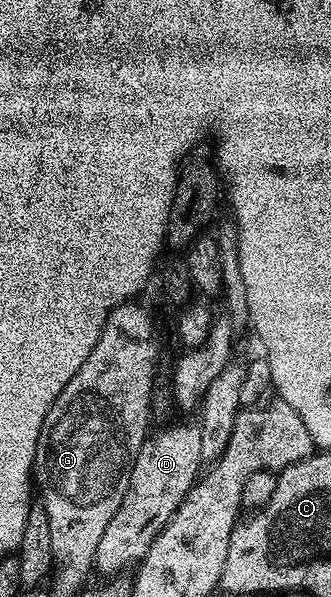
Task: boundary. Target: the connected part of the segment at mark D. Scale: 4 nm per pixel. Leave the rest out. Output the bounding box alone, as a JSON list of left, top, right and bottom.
[94,422,203,577]

